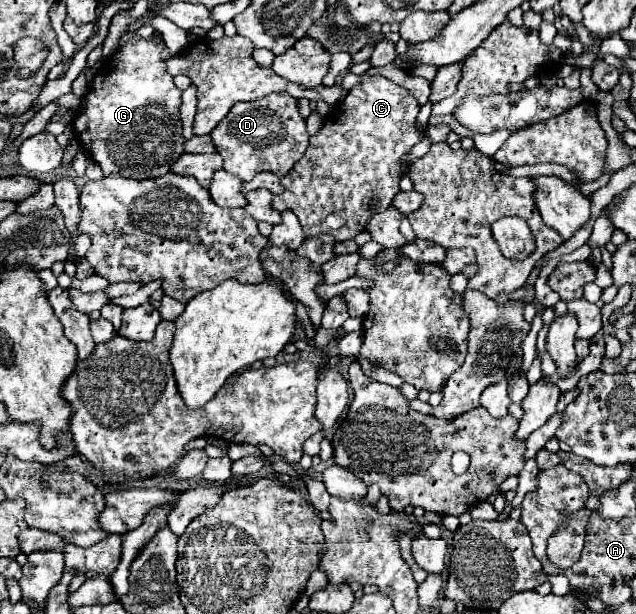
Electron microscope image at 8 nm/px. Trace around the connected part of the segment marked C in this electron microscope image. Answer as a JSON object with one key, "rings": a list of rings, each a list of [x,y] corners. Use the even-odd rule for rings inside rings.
{"rings":[[[364,76],[362,82],[354,86],[348,92],[348,96],[330,110],[332,114],[328,114],[322,130],[318,132],[318,138],[316,140],[310,138],[310,146],[306,148],[304,156],[282,178],[286,190],[280,196],[274,196],[274,208],[276,210],[280,208],[284,212],[282,212],[282,222],[276,224],[270,234],[270,242],[274,246],[286,246],[290,250],[296,250],[302,244],[302,228],[306,236],[331,234],[336,241],[353,239],[358,232],[362,232],[368,220],[372,218],[372,214],[386,210],[394,194],[400,190],[398,180],[400,174],[404,172],[400,164],[400,156],[408,152],[416,142],[422,140],[422,130],[418,128],[416,122],[418,110],[420,106],[416,98],[406,88],[382,76]]]}

